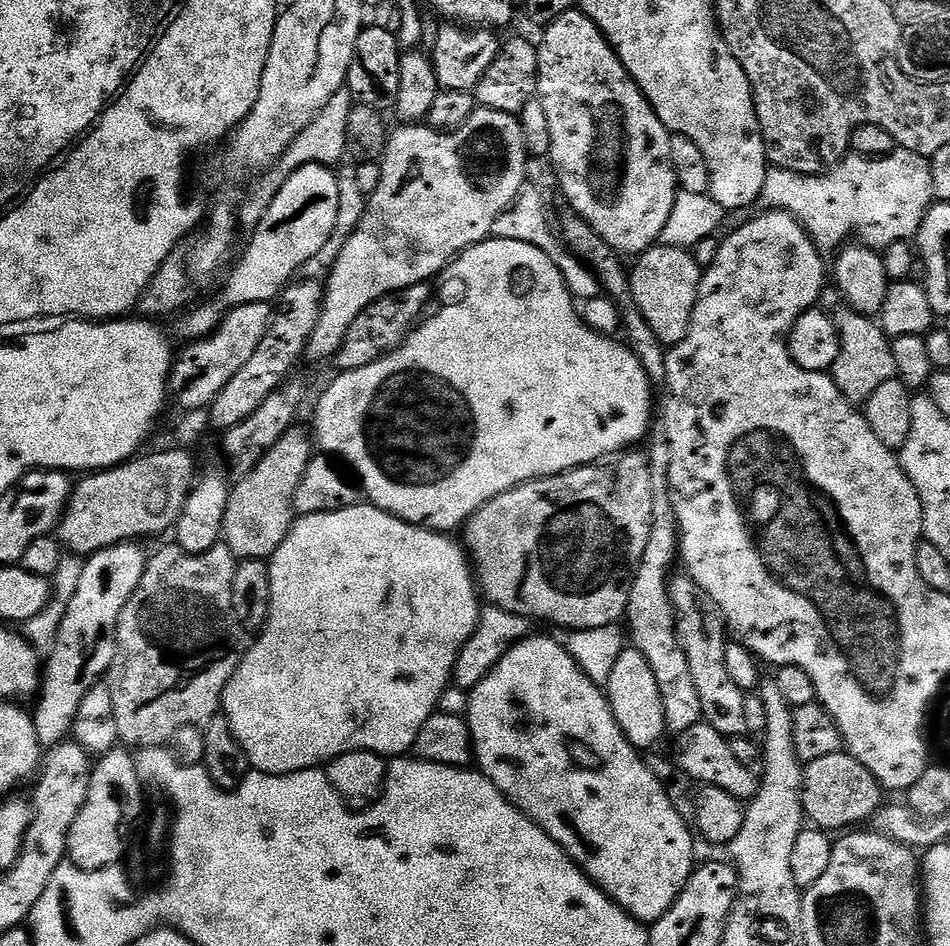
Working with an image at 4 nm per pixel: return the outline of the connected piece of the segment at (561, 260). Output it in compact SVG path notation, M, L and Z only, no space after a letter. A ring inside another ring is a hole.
M532 182L525 183L519 194L517 194L516 201L512 203L512 207L504 211L498 218L498 222L494 222L492 236L498 240L513 240L514 242L533 244L542 249L543 252L551 254L552 261L558 266L566 286L572 291L573 297L577 301L583 302L597 296L598 281L596 273L584 261L572 255L571 252L567 250L554 251L556 240L558 244L558 232L557 229L556 232L552 229L552 212L548 209L548 200L544 197L543 190L535 188Z

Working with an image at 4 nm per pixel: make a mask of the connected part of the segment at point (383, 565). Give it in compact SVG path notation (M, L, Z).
M361 502L353 508L343 508L337 512L300 516L293 523L282 546L278 546L276 553L271 556L268 566L272 583L268 623L251 641L244 661L226 686L222 701L222 715L230 722L234 738L238 738L242 750L246 750L248 763L255 771L285 776L307 768L327 766L339 755L350 754L351 751L372 751L385 758L400 758L413 751L418 730L422 730L425 722L441 707L440 699L452 684L452 671L458 654L474 634L476 623L480 621L482 600L478 595L470 557L452 538L443 532L434 532L431 528L407 524L370 502Z

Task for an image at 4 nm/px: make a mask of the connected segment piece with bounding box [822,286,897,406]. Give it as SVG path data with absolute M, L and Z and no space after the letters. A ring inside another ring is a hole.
M825 287L822 304L825 309L830 310L832 321L840 335L838 362L834 362L830 369L832 381L851 404L863 406L870 394L874 394L874 390L882 386L882 382L897 379L892 340L873 317L858 314L858 310L844 303L835 287Z

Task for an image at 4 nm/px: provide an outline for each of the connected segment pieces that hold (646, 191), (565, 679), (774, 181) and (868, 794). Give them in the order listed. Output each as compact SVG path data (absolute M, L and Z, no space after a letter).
M573 10L562 14L553 24L543 29L544 37L538 40L538 82L536 90L542 107L546 109L546 119L550 121L550 161L556 171L556 180L568 199L568 204L573 213L582 217L606 243L610 245L613 253L623 254L625 257L639 257L640 253L648 251L663 237L666 230L666 222L670 218L670 210L674 210L674 202L678 185L674 174L674 162L670 162L670 133L668 127L658 118L658 114L649 104L644 93L641 92L632 80L632 75L624 68L624 63L616 57L616 52L608 44L602 30L593 20L579 10Z
M529 634L525 640L519 640L501 658L498 666L494 666L494 670L490 670L490 674L486 674L486 678L482 678L482 682L478 682L476 688L471 689L469 696L472 697L468 700L466 719L468 729L472 735L474 764L478 771L486 778L490 778L490 782L494 782L494 786L498 786L500 793L515 808L522 810L522 814L526 814L531 818L536 827L542 829L554 842L558 842L558 846L562 846L562 850L570 859L576 862L580 871L593 884L600 887L622 911L629 912L636 920L648 926L660 920L662 914L666 914L666 910L670 910L670 906L674 906L678 894L686 886L688 879L692 877L694 871L692 859L696 856L696 848L692 845L694 832L689 821L687 824L684 821L683 814L676 809L675 802L668 797L663 782L652 773L651 766L640 757L643 756L641 749L635 748L626 738L626 734L622 734L622 730L612 713L612 708L608 705L605 689L590 678L586 678L586 674L578 666L578 662L574 662L574 658L561 641L559 644L558 641L551 640L548 636Z
M905 148L891 152L889 156L849 154L835 168L829 168L819 176L807 176L785 168L769 167L758 201L761 209L789 212L808 231L809 238L821 254L835 253L853 238L877 250L886 249L899 240L911 241L933 203L929 157L919 156Z
M846 750L826 754L824 758L806 764L802 790L804 814L815 827L822 828L829 834L855 829L863 825L860 824L863 820L864 823L871 821L885 800L885 789L881 788L874 774L870 774L870 770L866 770L866 766L862 766L862 762L858 762L858 758Z

